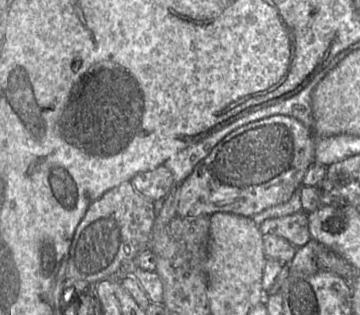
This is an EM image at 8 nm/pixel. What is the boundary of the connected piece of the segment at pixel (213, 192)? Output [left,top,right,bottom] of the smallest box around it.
[177,115,316,218]

